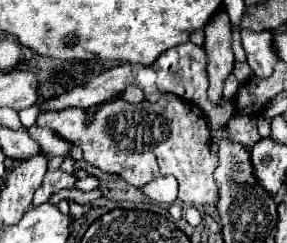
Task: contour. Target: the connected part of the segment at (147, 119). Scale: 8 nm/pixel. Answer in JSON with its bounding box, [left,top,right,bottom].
[37,94,219,206]

